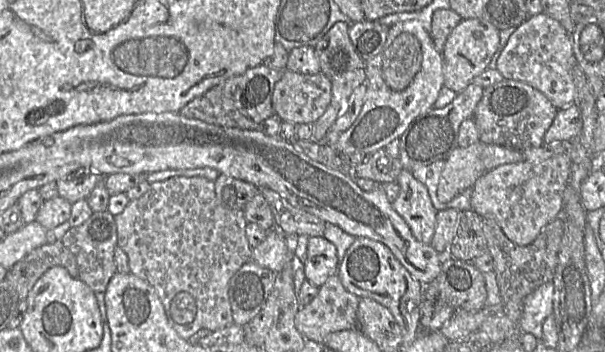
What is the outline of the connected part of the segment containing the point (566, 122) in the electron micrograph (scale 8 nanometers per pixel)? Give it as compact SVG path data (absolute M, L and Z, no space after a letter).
M577 104L558 109L551 126L544 135L544 143L569 142L575 140L581 133L582 127L582 114Z

